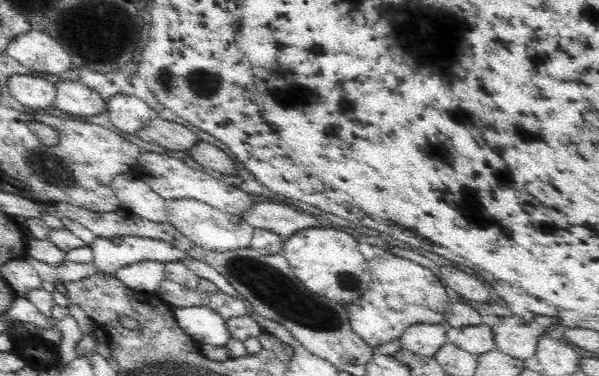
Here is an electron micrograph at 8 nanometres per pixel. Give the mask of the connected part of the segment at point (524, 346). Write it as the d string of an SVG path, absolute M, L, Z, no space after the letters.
M492 326L496 349L519 360L527 360L536 353L537 336L527 326Z

